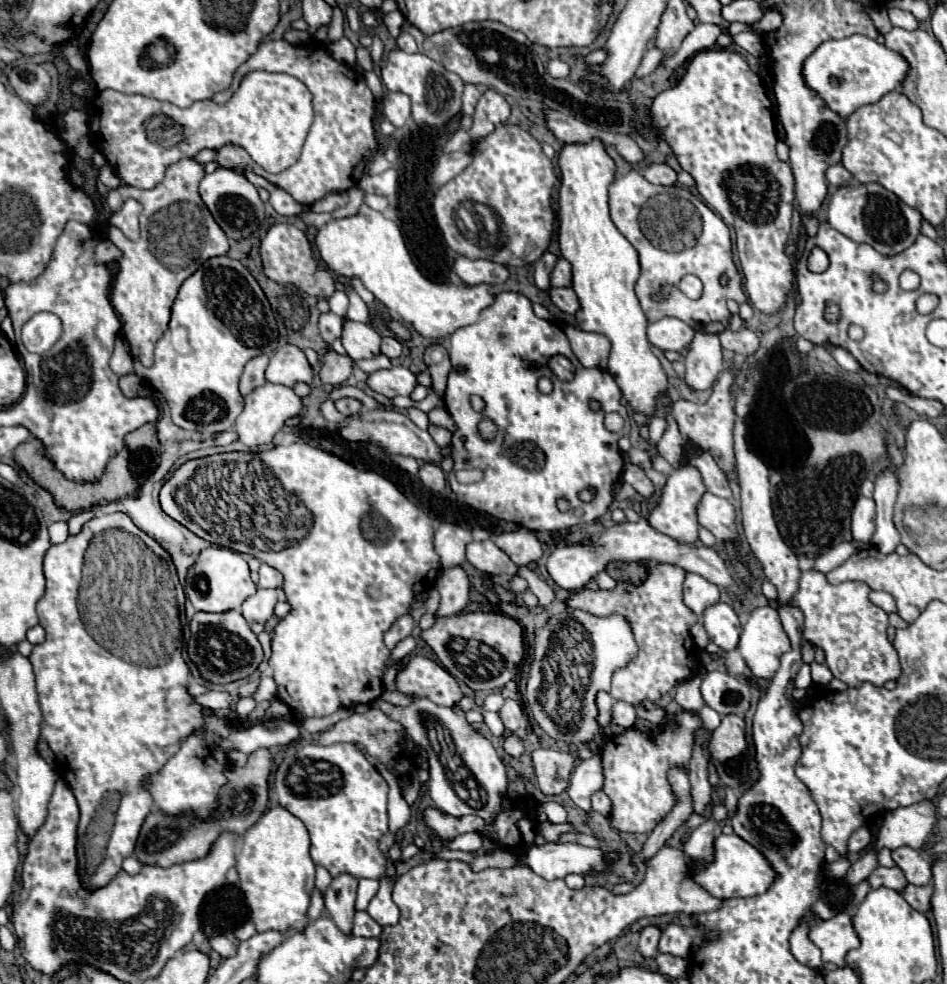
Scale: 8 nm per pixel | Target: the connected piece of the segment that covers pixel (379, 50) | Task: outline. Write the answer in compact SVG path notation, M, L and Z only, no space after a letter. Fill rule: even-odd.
M377 35L373 37L373 45L369 47L369 51L371 51L371 59L373 59L375 69L379 69L379 65L381 65L381 55L383 55L383 43L381 43L381 39L379 39Z

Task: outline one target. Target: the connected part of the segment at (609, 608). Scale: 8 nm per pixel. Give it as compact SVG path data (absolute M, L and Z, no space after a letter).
M641 561L647 579L641 583L617 581L615 589L581 589L567 599L569 609L581 609L597 617L621 615L631 625L639 645L637 657L617 669L611 679L611 697L637 705L643 699L657 701L677 683L685 681L699 669L699 647L693 645L689 629L697 623L697 615L683 601L683 581L687 571L679 565Z

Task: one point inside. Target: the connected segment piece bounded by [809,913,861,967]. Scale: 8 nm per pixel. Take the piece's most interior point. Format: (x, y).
(836, 937)

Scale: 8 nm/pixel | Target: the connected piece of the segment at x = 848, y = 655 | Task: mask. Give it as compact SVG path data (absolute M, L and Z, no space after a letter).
M805 571L793 599L793 603L805 613L803 637L815 647L825 649L827 667L833 677L847 683L847 687L859 687L867 681L883 685L885 681L897 679L901 673L897 651L887 639L887 613L869 603L869 591L871 589L859 581L831 585L823 573Z

